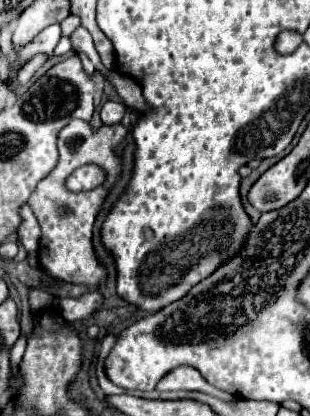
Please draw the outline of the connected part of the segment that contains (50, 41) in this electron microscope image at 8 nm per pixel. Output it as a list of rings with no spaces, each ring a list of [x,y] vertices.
[[[51,24],[33,40],[33,44],[27,44],[25,48],[19,50],[19,58],[29,60],[35,54],[51,56],[55,46],[57,46],[57,42],[59,42],[59,38],[61,38],[61,26],[59,24]]]

